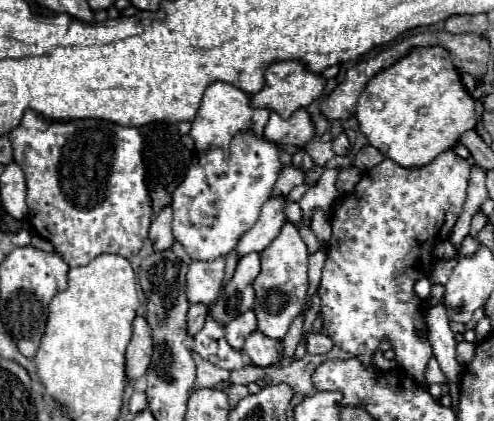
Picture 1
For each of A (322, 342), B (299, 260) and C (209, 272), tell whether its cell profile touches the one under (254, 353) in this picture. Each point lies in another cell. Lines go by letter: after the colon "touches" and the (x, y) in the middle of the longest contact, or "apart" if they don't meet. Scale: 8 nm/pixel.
A: apart
B: touches (268, 336)
C: apart

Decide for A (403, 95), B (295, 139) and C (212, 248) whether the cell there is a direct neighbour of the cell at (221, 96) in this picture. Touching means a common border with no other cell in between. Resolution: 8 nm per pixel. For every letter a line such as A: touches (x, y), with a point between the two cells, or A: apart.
A: apart
B: touches (266, 123)
C: touches (230, 142)

